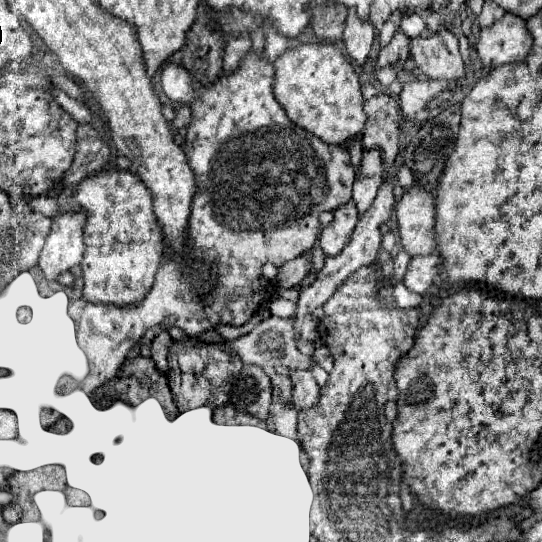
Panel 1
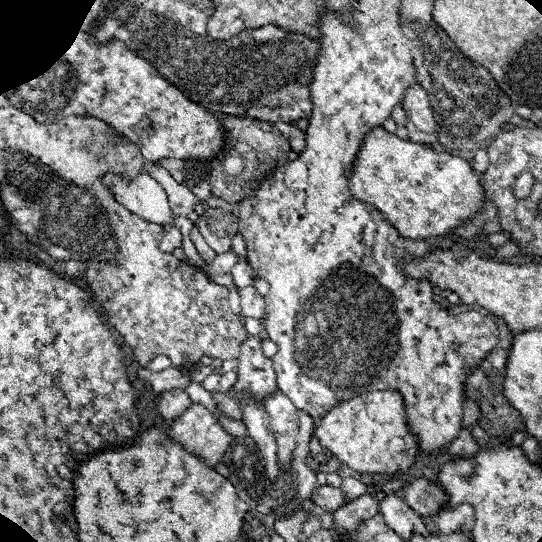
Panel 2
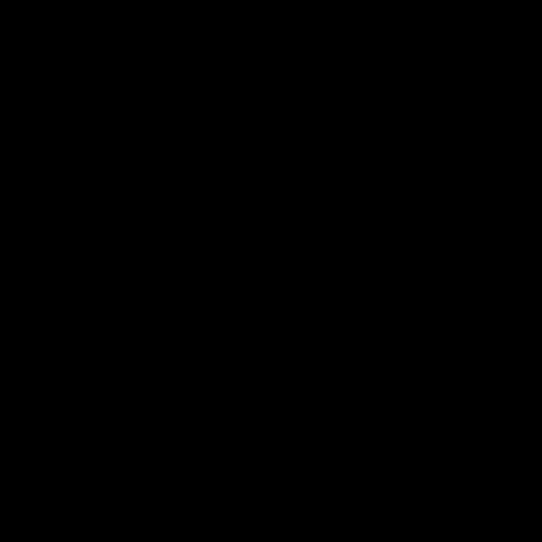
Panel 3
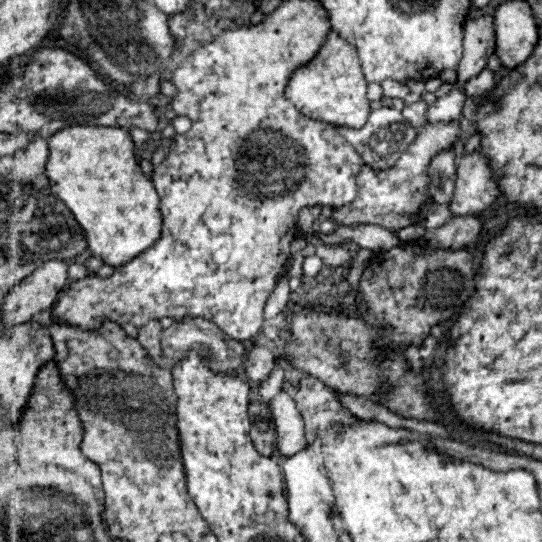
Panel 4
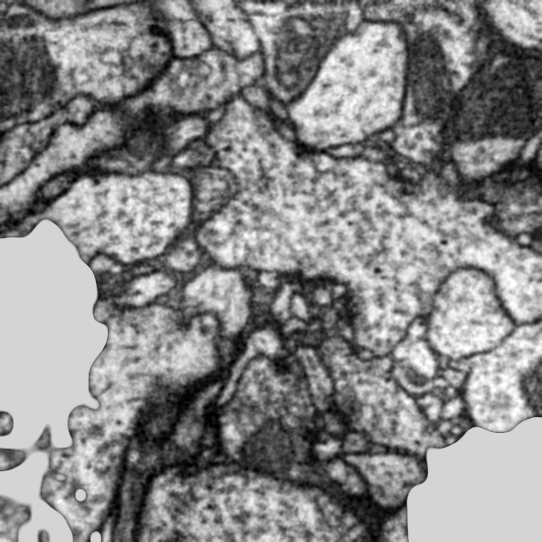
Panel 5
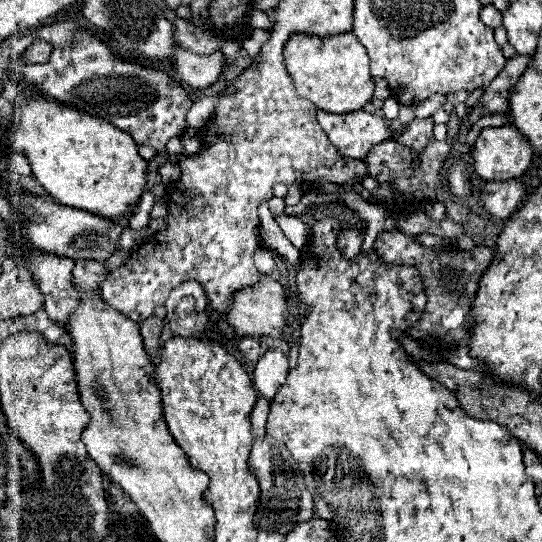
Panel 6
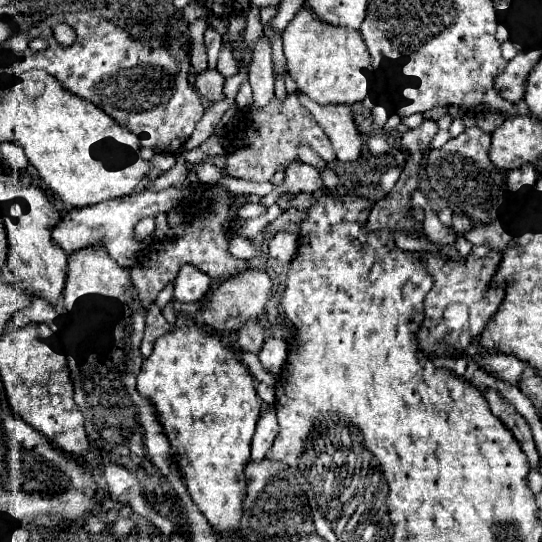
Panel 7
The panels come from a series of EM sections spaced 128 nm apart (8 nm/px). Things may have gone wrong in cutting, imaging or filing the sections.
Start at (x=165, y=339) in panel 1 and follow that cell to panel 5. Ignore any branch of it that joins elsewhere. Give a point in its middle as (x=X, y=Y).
(x=197, y=154)

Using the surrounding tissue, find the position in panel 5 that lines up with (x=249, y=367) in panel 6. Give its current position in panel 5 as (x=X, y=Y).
(x=174, y=256)

